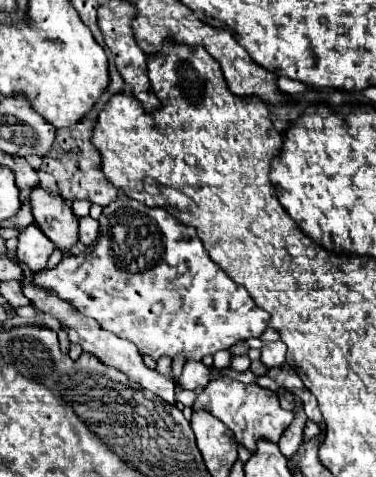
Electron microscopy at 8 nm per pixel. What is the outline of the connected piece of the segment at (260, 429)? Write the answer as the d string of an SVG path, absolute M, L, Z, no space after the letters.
M228 376L212 380L206 388L202 388L198 392L196 402L192 404L192 410L194 412L206 410L212 416L216 416L218 420L222 420L232 430L238 446L244 446L250 452L256 450L258 440L266 438L266 440L278 442L282 432L294 420L294 412L284 410L274 392L270 392L268 388L262 388L258 384L240 384Z

